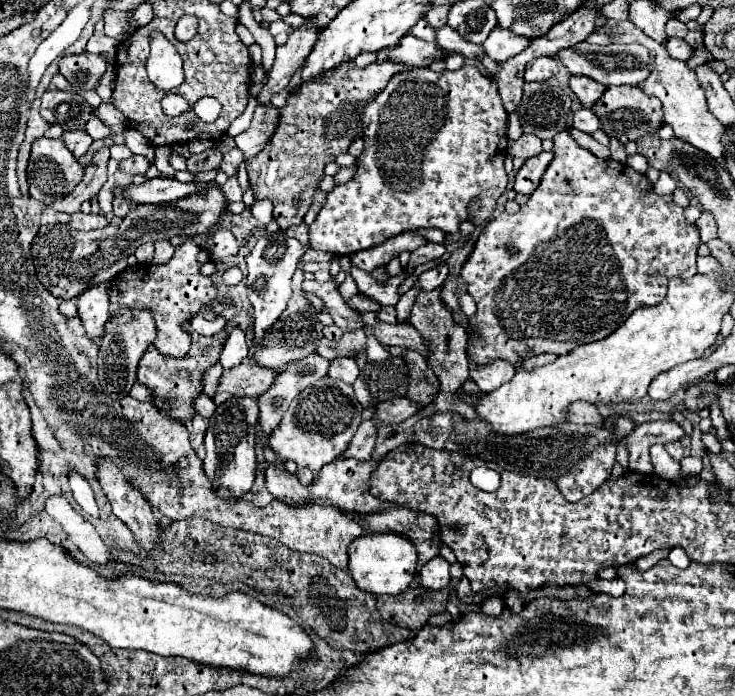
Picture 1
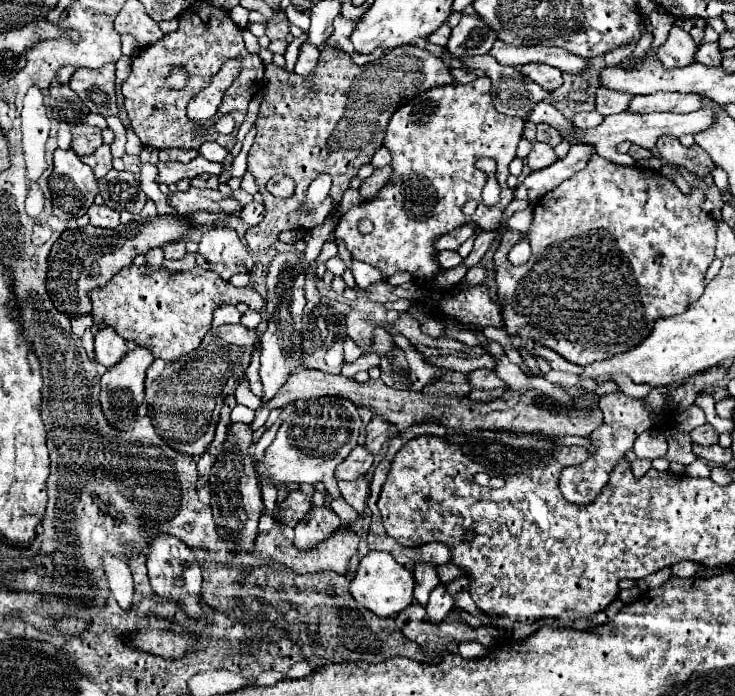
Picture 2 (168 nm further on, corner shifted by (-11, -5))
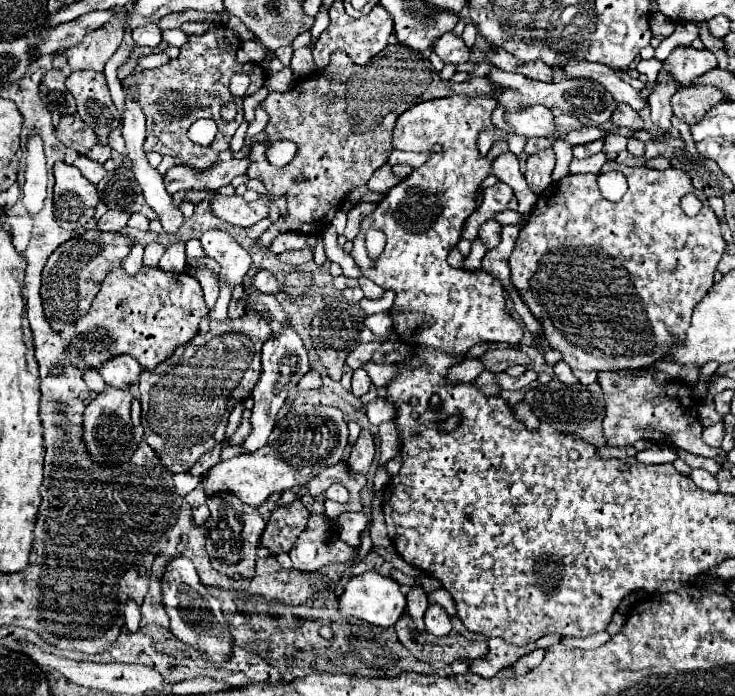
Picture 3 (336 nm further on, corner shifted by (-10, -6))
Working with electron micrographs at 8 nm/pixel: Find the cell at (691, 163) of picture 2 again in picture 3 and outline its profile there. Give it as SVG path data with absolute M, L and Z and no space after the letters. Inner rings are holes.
M659 71L655 83L659 83L659 87L655 87L655 91L649 95L649 107L651 107L651 121L659 127L659 129L669 129L671 127L671 95L677 87L675 77L671 77L671 71Z

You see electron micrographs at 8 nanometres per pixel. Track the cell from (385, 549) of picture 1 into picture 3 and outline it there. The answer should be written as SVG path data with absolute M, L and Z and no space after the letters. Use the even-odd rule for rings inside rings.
M367 571L349 579L349 583L343 589L343 595L339 597L339 611L347 619L355 617L375 627L393 627L395 621L405 613L405 597L397 581L393 581L391 577L383 577L377 571Z

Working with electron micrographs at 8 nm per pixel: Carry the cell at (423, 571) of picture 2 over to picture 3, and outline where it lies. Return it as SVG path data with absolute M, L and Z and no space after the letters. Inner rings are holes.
M415 585L413 589L409 589L407 593L407 615L413 619L415 627L417 627L417 635L423 635L425 633L425 625L423 625L423 615L425 615L425 609L429 607L427 603L427 595L425 591Z

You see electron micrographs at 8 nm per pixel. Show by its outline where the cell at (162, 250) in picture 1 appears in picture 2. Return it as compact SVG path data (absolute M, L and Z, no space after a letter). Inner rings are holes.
M182 240L164 246L164 256L166 256L168 260L180 260L184 254L186 254L186 248L184 248L184 242L182 242Z

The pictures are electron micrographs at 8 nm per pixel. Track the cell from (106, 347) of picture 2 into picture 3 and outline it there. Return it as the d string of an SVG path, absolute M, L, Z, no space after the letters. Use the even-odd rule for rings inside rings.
M119 355L111 361L107 361L99 373L103 377L103 381L111 387L129 387L135 385L139 379L139 373L143 371L143 367L139 367L139 363L129 357L129 355Z

